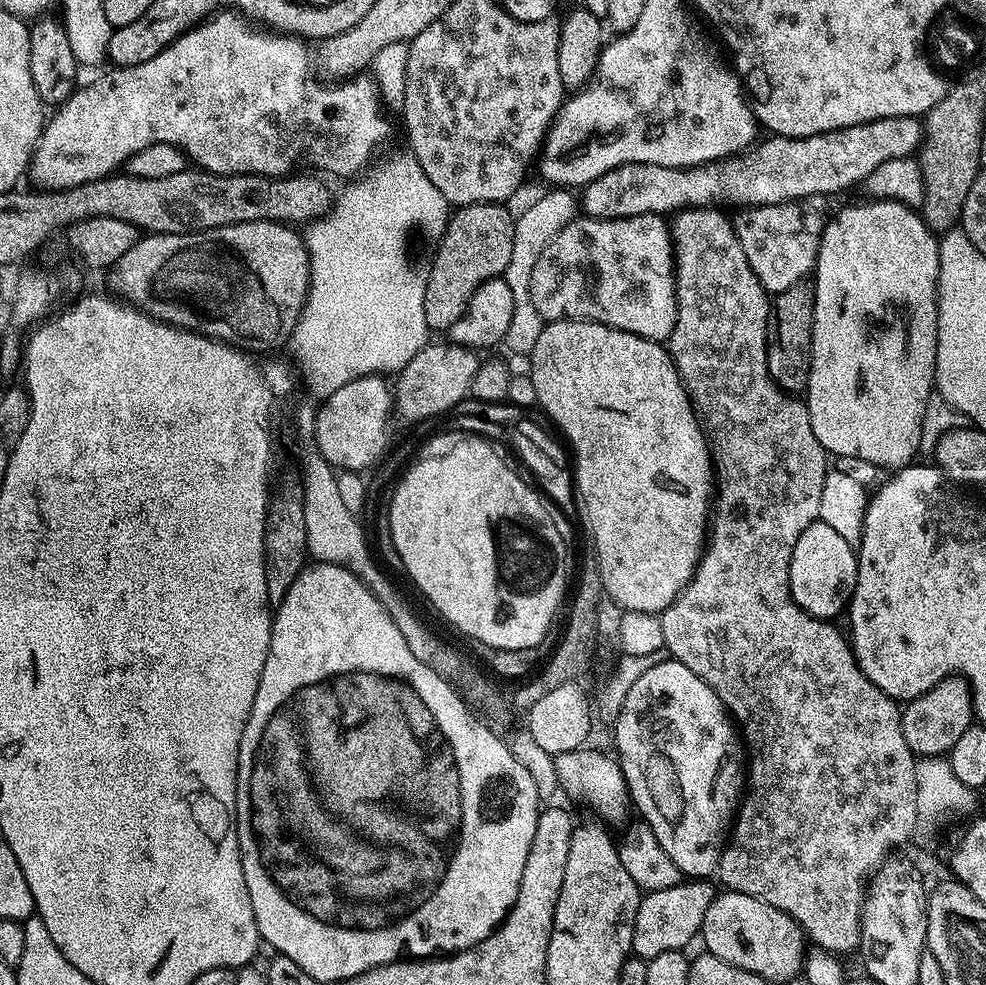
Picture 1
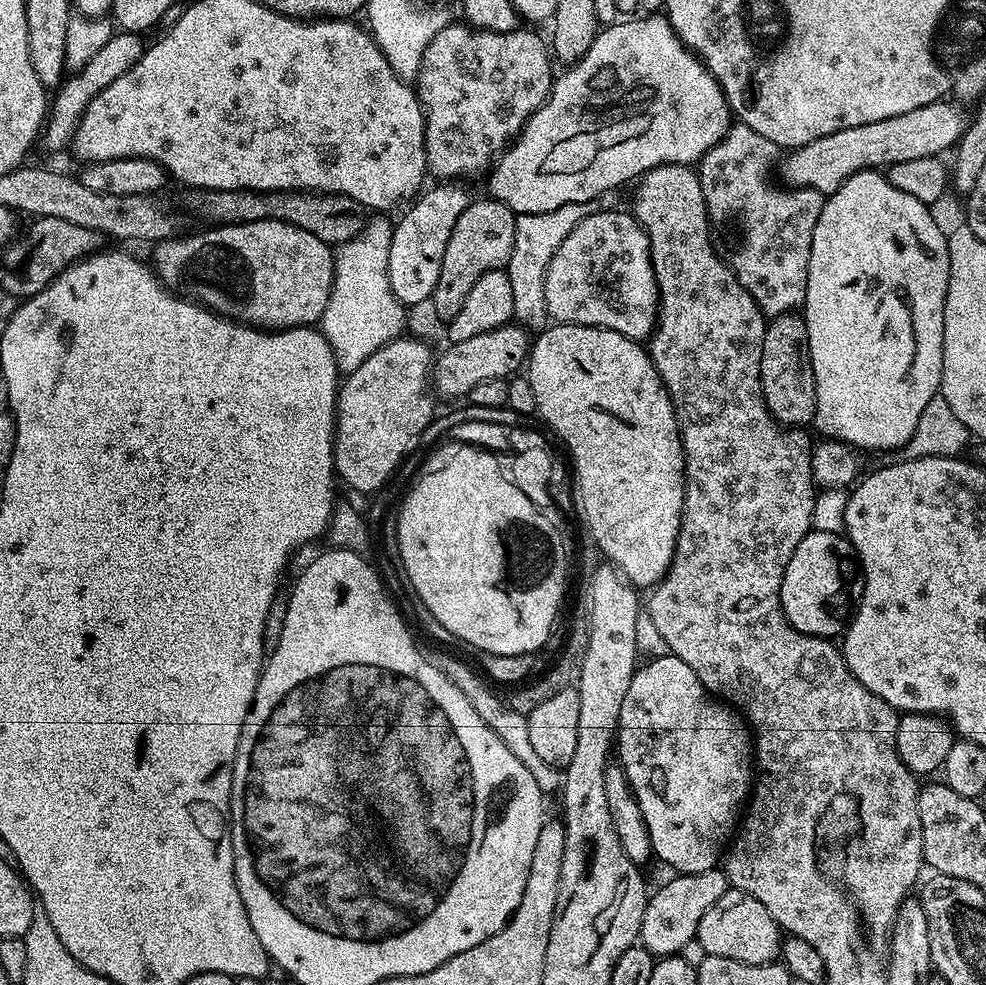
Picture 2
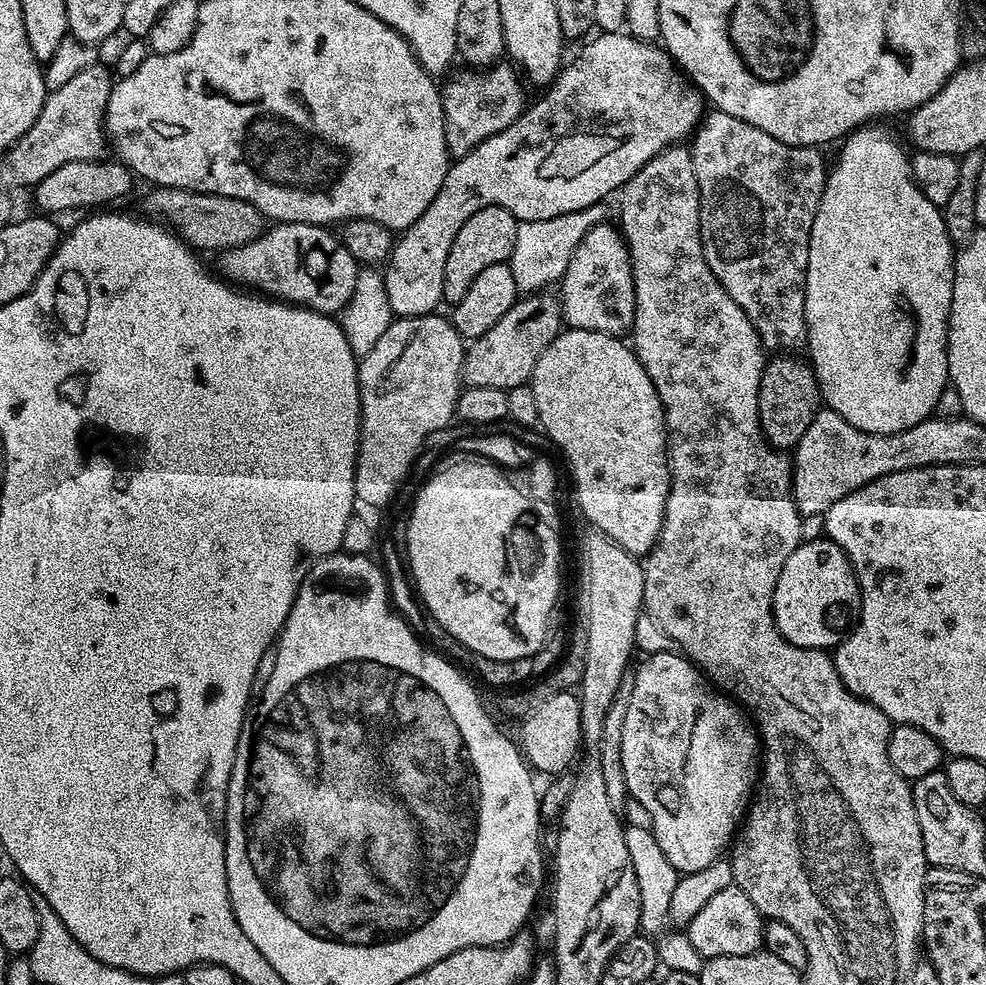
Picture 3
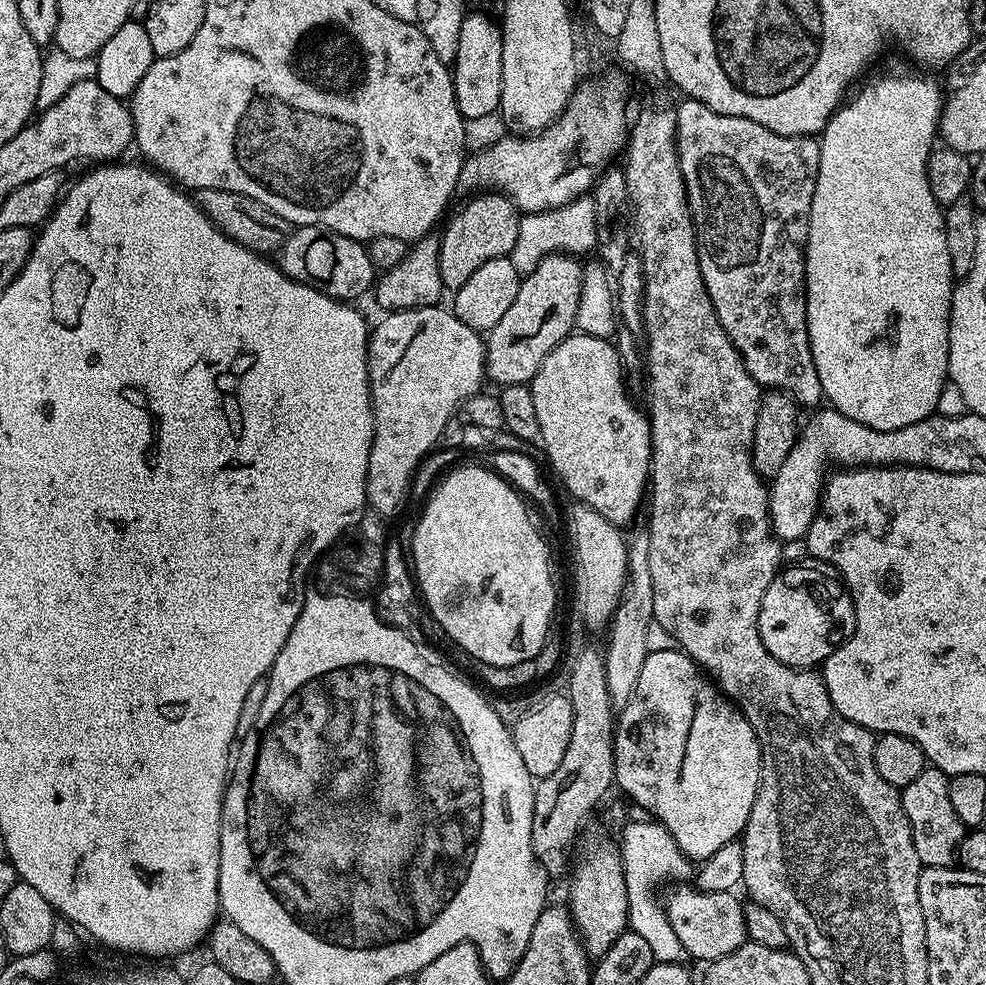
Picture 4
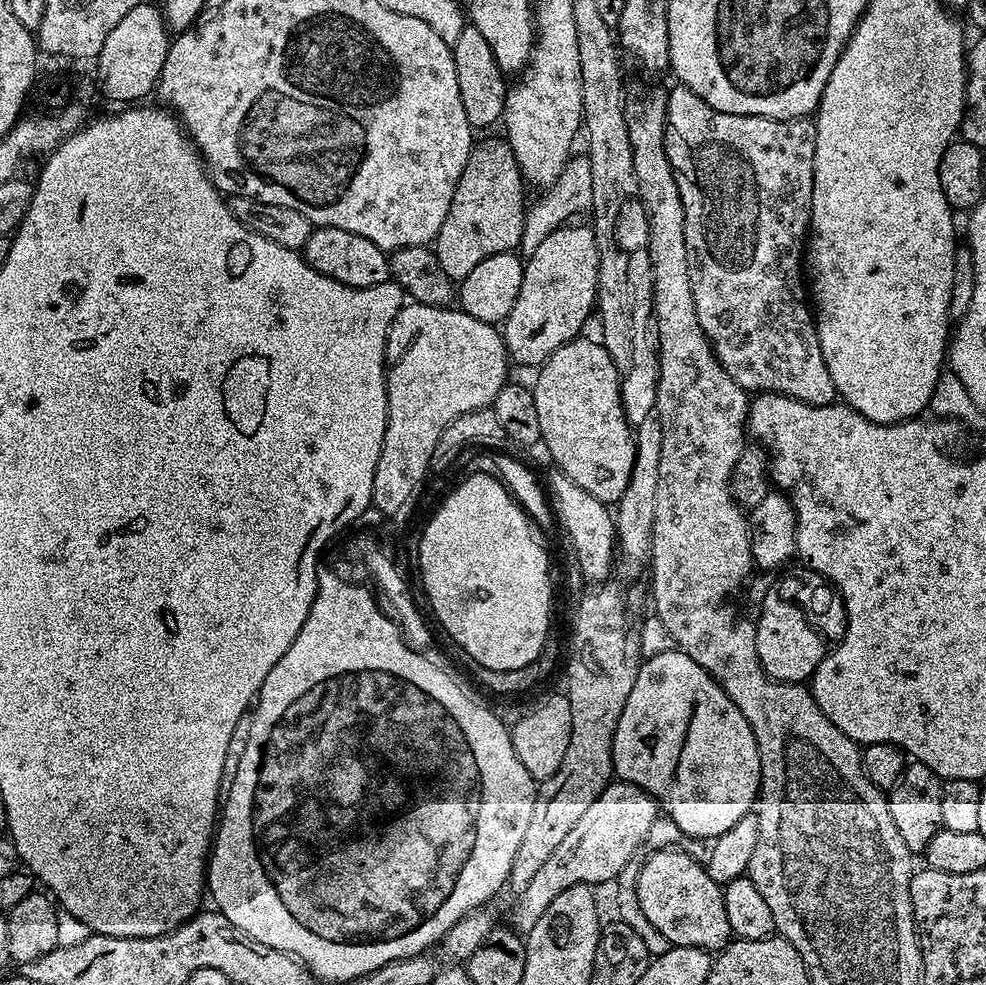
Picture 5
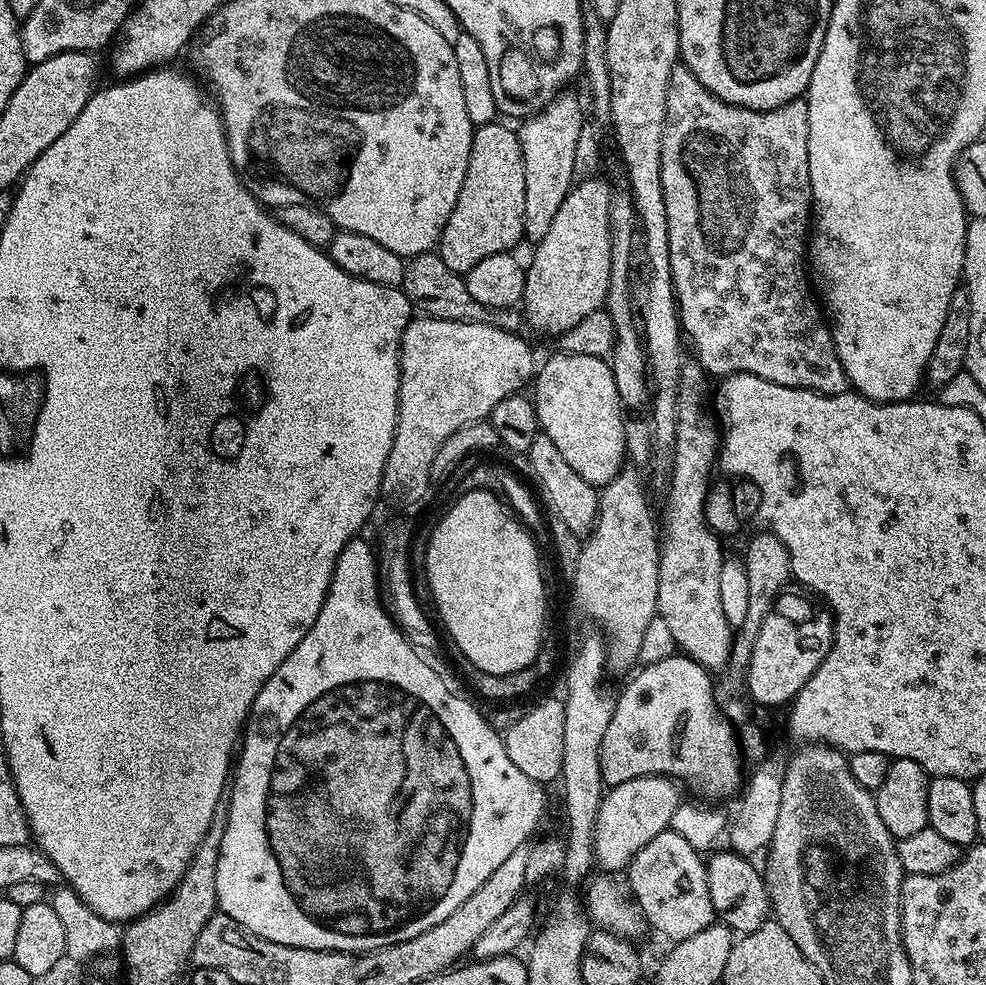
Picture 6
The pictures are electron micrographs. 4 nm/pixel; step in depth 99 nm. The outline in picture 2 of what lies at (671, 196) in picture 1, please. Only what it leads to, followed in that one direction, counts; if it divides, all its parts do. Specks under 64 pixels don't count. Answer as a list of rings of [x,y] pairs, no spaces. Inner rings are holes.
[[[947,99],[938,100],[934,104],[918,106],[918,110],[909,110],[909,112],[906,114],[898,114],[894,118],[882,118],[882,122],[866,122],[866,126],[850,126],[849,128],[843,128],[834,134],[826,134],[826,138],[818,138],[806,146],[802,146],[801,148],[793,148],[787,153],[787,155],[783,157],[782,160],[782,172],[784,168],[783,183],[793,188],[816,188],[820,192],[831,194],[838,190],[838,186],[842,186],[846,182],[846,178],[850,178],[859,172],[866,172],[869,170],[887,170],[898,162],[910,162],[913,160],[913,158],[930,158],[931,156],[943,157],[945,155],[944,151],[946,151],[947,148],[952,150],[957,147],[957,144],[960,141],[960,137],[963,135],[966,127],[966,116],[964,118],[964,112],[962,109],[960,109],[963,107],[961,107],[961,105],[956,102],[951,102],[952,104],[948,103],[949,101]]]

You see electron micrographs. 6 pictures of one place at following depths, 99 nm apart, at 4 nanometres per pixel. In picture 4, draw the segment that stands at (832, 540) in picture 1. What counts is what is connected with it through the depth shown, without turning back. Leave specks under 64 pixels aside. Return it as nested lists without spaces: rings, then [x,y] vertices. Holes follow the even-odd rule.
[[[805,558],[799,563],[789,563],[787,567],[776,573],[774,582],[766,590],[766,598],[762,598],[762,610],[758,614],[758,630],[766,650],[791,668],[815,669],[823,665],[824,659],[839,644],[844,644],[850,638],[850,634],[856,625],[856,611],[852,595],[849,594],[844,578],[840,571],[825,560]]]

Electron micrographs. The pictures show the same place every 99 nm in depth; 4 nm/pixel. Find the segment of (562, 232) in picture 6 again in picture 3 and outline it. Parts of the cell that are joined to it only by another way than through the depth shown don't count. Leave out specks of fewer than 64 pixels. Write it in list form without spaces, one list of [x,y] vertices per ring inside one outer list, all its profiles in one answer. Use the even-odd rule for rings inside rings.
[[[551,291],[528,294],[517,299],[506,314],[486,334],[467,345],[464,354],[463,383],[467,386],[498,386],[505,390],[531,381],[542,350],[554,342],[562,330],[562,305]]]

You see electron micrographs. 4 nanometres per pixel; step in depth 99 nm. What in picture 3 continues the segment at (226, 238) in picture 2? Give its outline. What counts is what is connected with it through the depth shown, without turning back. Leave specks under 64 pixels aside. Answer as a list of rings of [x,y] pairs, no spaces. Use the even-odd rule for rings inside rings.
[[[273,223],[262,235],[254,238],[254,242],[246,242],[237,248],[225,248],[219,253],[218,260],[220,260],[219,275],[233,285],[247,286],[260,294],[264,294],[267,288],[273,288],[278,293],[279,299],[325,314],[343,313],[354,294],[354,286],[358,282],[361,269],[354,254],[346,250],[339,235],[318,224]]]

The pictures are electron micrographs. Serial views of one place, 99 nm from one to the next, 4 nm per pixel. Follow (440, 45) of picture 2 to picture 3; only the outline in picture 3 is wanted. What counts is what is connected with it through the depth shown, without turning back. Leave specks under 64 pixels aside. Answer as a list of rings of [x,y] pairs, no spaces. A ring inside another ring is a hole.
[[[497,62],[487,70],[464,70],[442,88],[448,155],[459,158],[474,150],[478,142],[506,130],[524,112],[526,99],[520,89],[522,76],[511,63]]]

